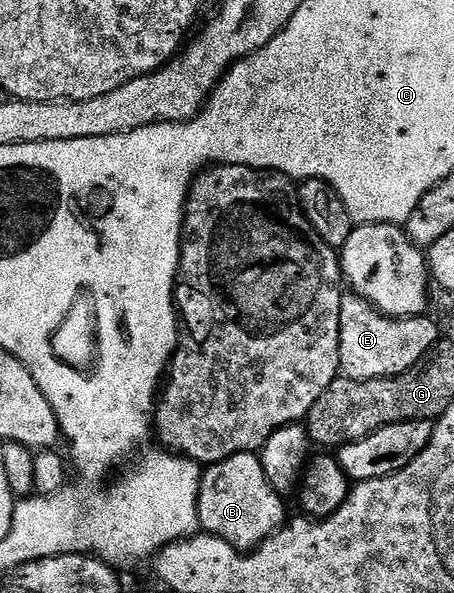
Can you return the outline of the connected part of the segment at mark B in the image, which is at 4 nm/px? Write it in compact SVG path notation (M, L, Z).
M248 451L208 464L201 476L197 521L200 530L227 541L236 551L252 551L286 526L283 495L272 487L264 473L260 454Z

